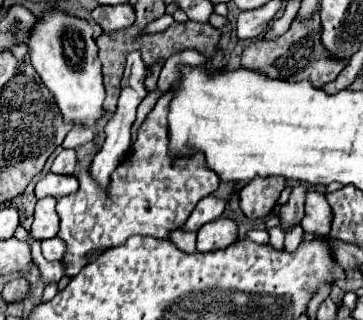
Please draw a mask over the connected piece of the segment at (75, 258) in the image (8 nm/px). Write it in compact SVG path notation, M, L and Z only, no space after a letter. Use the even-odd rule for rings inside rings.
M166 92L146 116L126 160L112 172L108 188L100 188L90 174L90 166L84 166L74 174L80 188L58 200L56 212L60 218L60 230L56 236L66 242L62 264L68 278L74 278L88 264L90 254L120 246L134 234L170 238L172 230L184 226L196 204L218 188L220 180L216 174L204 170L200 162L190 162L188 170L176 170L176 166L172 166L172 158L168 158L166 122L170 98L170 92Z

